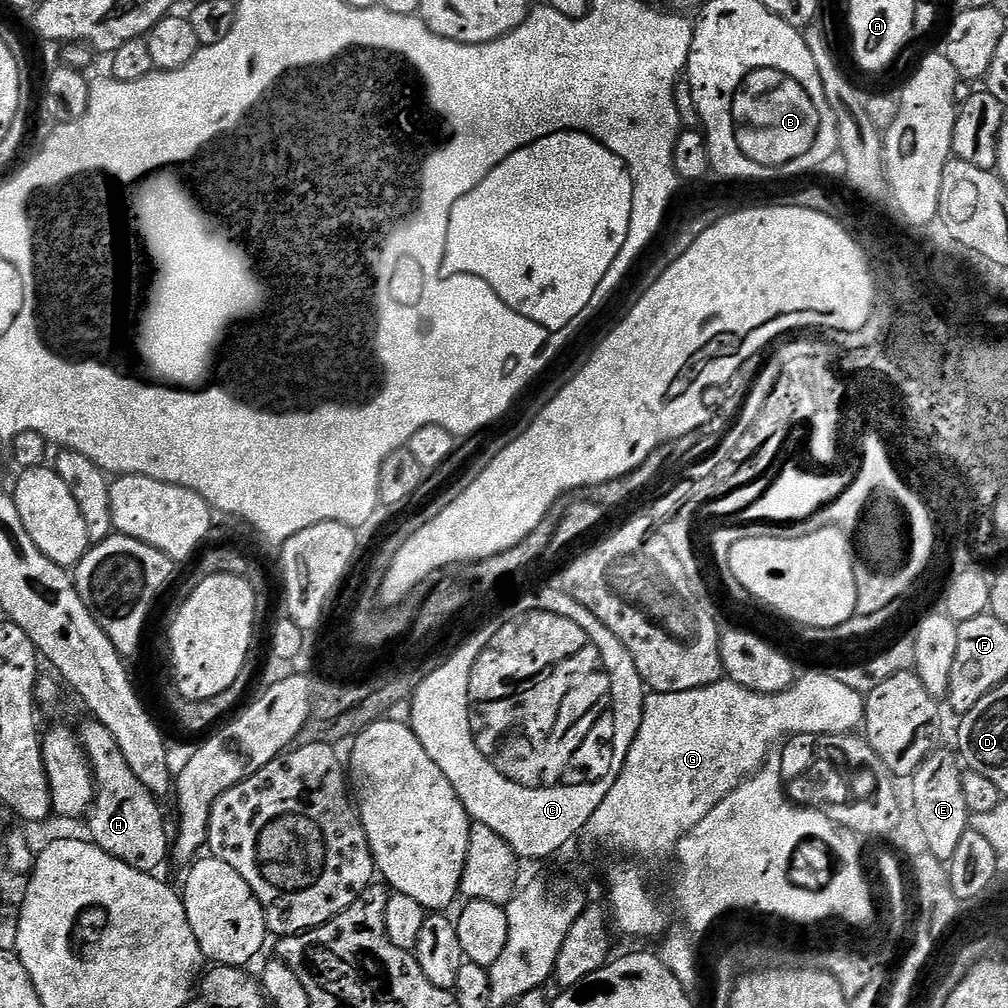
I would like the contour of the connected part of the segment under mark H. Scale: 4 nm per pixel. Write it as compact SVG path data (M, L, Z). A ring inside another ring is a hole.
M88 718L78 728L78 739L88 757L94 777L94 803L87 817L90 839L103 852L134 866L139 872L155 873L170 856L170 832L164 829L164 816L160 813L160 804L148 787L130 770L114 734L106 730L99 720Z

